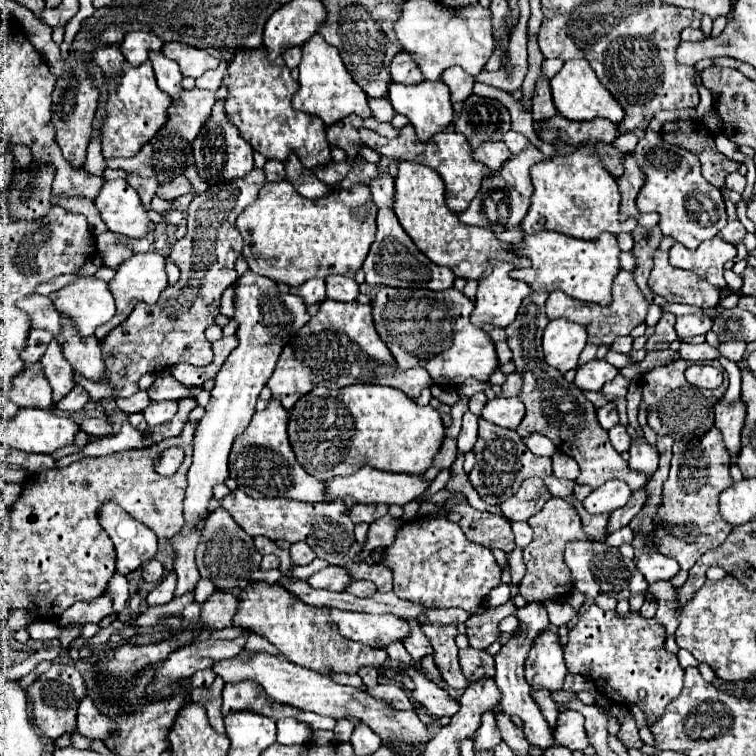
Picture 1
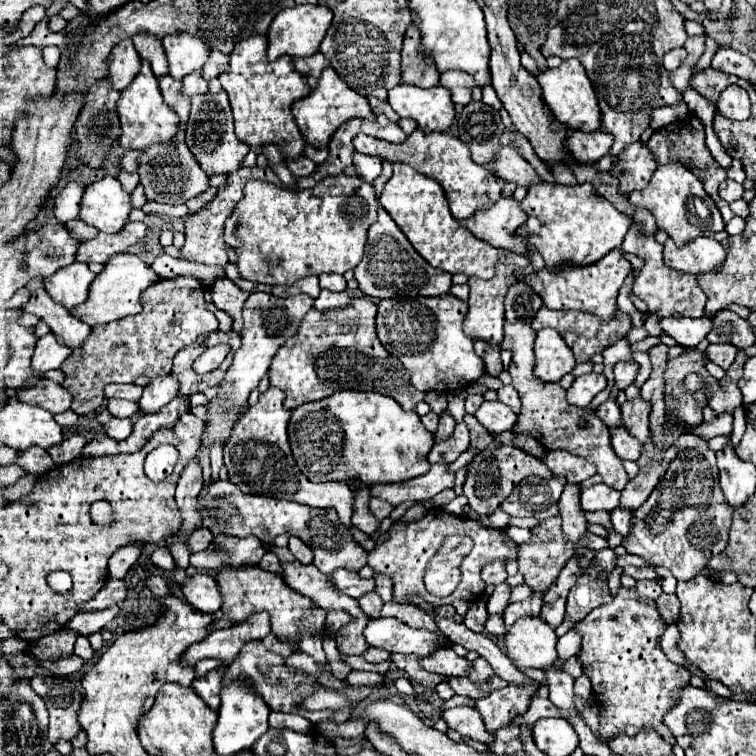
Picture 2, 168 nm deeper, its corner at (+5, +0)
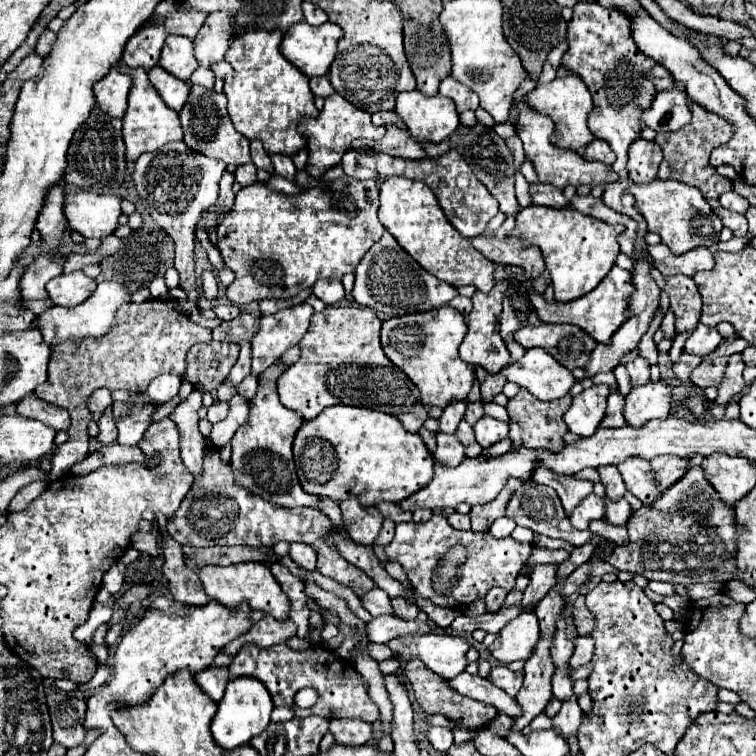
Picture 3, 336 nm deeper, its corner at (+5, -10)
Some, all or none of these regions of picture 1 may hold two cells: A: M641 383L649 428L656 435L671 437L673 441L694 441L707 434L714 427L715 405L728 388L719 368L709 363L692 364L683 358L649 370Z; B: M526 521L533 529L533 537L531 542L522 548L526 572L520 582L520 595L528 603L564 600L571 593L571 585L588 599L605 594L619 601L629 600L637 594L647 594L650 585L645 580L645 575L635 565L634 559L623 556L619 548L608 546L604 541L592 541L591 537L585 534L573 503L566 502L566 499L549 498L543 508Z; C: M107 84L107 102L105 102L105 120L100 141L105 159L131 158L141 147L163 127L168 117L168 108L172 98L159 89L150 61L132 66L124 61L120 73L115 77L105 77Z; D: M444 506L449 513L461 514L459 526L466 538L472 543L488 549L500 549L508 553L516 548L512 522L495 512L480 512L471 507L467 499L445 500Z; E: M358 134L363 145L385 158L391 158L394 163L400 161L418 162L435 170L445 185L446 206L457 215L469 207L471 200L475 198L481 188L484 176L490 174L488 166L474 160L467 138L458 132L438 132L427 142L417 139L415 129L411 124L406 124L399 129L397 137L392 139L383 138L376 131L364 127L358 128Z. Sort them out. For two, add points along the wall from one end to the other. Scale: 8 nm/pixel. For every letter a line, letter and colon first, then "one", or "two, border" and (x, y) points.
A: two, border (691, 362), (683, 372), (689, 383), (697, 387), (713, 388), (719, 387), (723, 382)
B: two, border (591, 541), (571, 540), (564, 547), (563, 560), (570, 573), (572, 584)
C: one
D: one
E: one

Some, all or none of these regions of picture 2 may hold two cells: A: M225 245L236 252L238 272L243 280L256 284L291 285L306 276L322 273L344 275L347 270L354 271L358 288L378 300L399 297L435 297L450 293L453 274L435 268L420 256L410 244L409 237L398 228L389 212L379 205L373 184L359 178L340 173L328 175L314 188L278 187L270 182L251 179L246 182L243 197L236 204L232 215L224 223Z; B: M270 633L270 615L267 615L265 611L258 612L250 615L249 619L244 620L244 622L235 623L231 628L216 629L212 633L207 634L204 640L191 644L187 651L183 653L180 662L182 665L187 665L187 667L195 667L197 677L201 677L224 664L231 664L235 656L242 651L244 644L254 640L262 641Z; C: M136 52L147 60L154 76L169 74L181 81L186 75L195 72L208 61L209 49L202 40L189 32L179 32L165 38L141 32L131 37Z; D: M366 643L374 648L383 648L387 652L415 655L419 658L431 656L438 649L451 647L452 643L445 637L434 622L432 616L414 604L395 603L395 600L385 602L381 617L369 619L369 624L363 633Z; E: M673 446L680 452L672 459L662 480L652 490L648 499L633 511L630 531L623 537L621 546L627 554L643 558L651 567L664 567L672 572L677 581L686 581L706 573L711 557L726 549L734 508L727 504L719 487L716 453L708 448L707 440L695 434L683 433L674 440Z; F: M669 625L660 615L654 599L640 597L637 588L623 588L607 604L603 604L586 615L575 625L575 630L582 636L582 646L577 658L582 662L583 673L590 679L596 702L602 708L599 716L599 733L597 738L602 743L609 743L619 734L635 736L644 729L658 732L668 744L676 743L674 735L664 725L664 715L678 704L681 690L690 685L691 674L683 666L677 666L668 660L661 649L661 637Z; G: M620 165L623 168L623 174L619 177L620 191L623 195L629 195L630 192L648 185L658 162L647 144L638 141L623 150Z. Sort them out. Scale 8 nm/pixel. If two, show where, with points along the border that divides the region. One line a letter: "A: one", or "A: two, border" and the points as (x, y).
A: two, border (380, 206), (376, 218), (367, 229), (361, 258), (353, 269)
B: two, border (223, 664), (216, 658), (205, 658), (194, 666)
C: two, border (161, 39), (165, 56), (169, 72)
D: two, border (381, 617), (392, 616), (412, 627), (423, 627), (440, 633)
E: one
F: one
G: one

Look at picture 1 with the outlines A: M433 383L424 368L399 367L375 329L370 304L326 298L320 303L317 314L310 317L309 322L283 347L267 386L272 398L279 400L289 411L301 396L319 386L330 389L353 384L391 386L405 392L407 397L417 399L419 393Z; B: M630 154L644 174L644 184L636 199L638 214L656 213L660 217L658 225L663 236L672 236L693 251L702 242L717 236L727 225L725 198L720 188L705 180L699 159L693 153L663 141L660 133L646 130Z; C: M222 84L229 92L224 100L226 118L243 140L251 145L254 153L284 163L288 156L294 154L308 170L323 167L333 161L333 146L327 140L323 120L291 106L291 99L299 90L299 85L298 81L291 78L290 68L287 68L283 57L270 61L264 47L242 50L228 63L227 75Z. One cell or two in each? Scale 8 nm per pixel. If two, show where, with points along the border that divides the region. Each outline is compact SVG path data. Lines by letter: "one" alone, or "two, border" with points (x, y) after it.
A: one
B: one
C: one

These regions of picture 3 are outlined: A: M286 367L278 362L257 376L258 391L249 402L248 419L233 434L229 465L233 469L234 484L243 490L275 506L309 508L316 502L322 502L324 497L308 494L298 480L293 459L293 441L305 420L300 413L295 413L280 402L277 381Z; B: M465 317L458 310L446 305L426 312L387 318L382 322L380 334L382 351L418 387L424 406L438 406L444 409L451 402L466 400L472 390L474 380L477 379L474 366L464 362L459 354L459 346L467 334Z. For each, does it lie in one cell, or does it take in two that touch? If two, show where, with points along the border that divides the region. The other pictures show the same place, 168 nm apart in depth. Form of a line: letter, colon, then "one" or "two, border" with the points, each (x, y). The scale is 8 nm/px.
A: one
B: one

